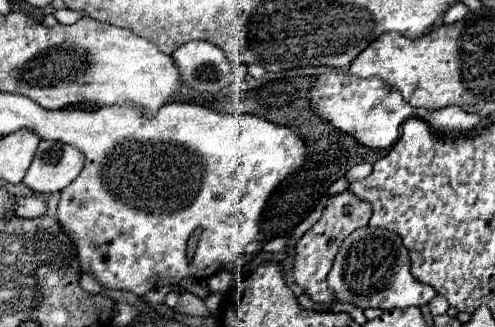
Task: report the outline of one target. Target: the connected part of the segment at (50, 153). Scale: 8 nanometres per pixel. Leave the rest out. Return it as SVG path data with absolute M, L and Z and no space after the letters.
M41 142L23 184L35 192L61 192L83 168L83 156L63 142Z

